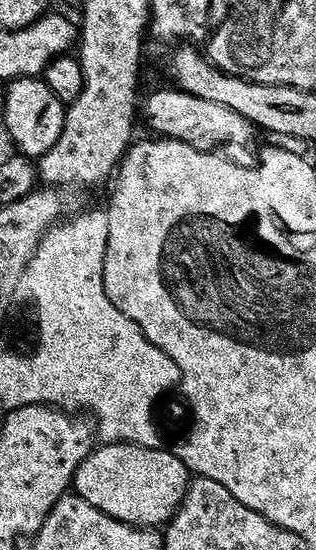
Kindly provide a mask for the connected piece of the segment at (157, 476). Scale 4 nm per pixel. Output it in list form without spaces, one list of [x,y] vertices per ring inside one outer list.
[[[105,444],[94,447],[93,453],[79,466],[73,479],[76,495],[82,496],[95,510],[129,524],[133,528],[161,530],[172,521],[173,515],[181,508],[191,483],[188,466],[177,457],[176,452],[160,448],[140,448],[137,444]]]

